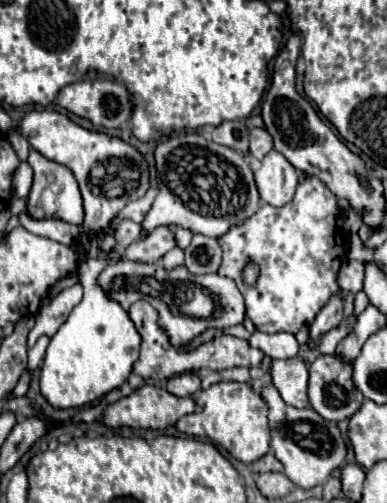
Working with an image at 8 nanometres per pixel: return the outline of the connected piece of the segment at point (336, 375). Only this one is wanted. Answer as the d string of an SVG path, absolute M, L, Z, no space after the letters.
M318 356L310 366L310 380L308 380L308 400L310 406L326 420L340 422L350 418L356 410L360 410L364 396L356 390L352 382L352 366L342 362L338 356Z

